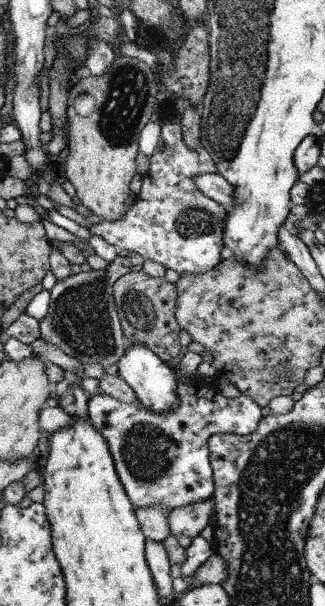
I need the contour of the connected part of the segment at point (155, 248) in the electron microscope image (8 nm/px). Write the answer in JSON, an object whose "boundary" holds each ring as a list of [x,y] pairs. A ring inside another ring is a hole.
{"boundary":[[[168,122],[161,125],[161,138],[162,138],[162,148],[156,149],[154,154],[149,157],[150,161],[150,169],[143,174],[142,186],[140,189],[140,194],[137,194],[132,208],[127,208],[127,211],[123,214],[123,217],[116,219],[115,221],[103,221],[97,225],[94,225],[89,230],[92,235],[96,234],[101,236],[108,242],[108,244],[112,244],[115,246],[117,250],[126,250],[126,251],[134,251],[139,255],[142,255],[144,260],[151,259],[160,264],[164,265],[166,269],[171,268],[172,270],[176,270],[178,274],[182,273],[205,273],[209,271],[211,268],[214,268],[227,253],[226,246],[224,244],[223,234],[225,233],[225,218],[227,217],[228,208],[223,207],[221,204],[218,204],[214,199],[207,197],[195,183],[194,176],[198,176],[198,174],[204,173],[218,173],[216,163],[212,160],[208,151],[200,144],[195,149],[189,147],[183,139],[181,123],[178,122]]]}

